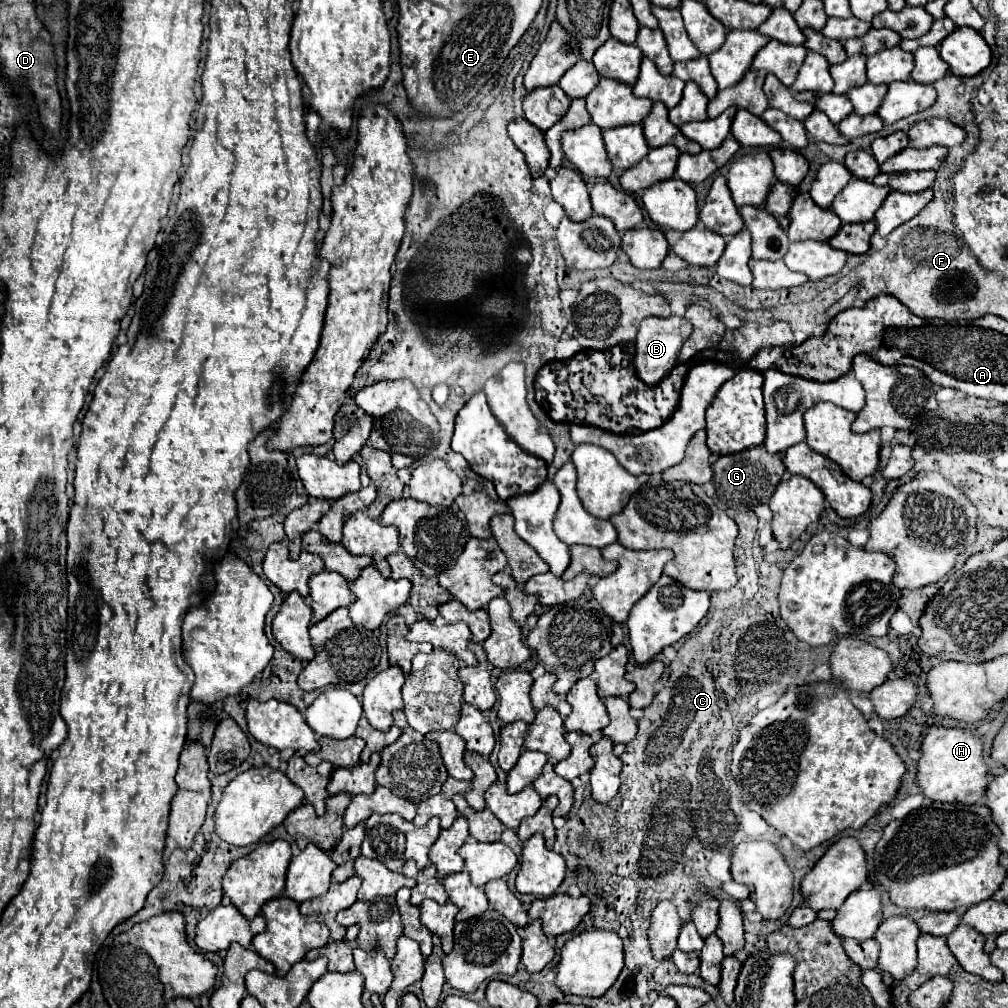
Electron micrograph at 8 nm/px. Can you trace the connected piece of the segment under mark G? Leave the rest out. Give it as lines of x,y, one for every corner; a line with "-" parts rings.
764,446
748,448
738,454
730,454
730,456
720,456
718,462
712,464
712,470
714,470
712,482
716,486
718,498
726,504
726,508
732,508
736,512
752,510
758,504
768,502
782,474
786,472
782,458
784,454
768,454

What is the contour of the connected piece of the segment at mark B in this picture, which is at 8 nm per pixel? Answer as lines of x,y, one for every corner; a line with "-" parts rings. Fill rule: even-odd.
670,316
670,318
644,318
638,328
636,336
636,370
638,376
648,382
650,386
660,382
678,362
678,354
682,344
692,334
692,324
682,316

